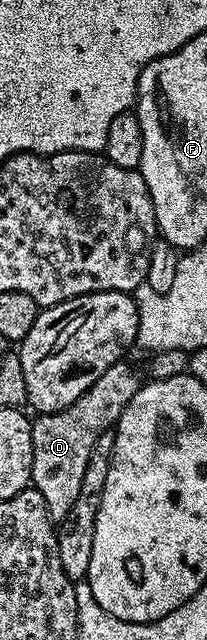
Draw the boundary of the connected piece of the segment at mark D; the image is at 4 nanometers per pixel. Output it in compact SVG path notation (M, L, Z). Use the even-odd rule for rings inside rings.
M130 368L112 369L108 375L101 374L72 405L62 411L42 413L31 422L32 429L32 473L33 490L44 497L51 519L60 521L72 509L76 497L80 497L80 485L84 481L84 469L88 469L88 457L100 437L100 433L111 430L124 413L130 393L139 391L143 383L136 383Z

